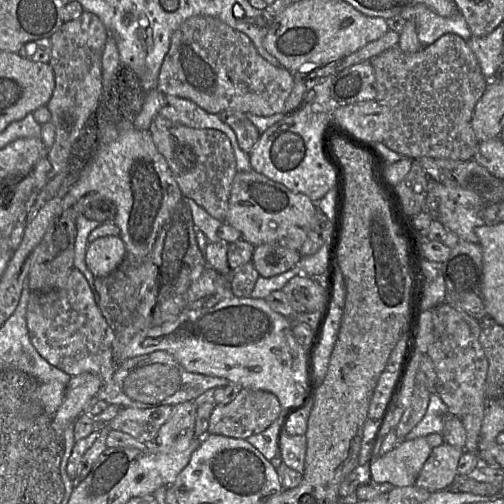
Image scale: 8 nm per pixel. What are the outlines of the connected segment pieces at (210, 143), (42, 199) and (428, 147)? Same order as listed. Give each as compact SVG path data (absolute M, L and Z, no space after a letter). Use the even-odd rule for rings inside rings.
M158 114L149 131L158 151L165 157L183 197L193 199L212 217L226 222L233 179L238 172L229 138L217 129L190 128Z
M84 10L77 18L64 22L49 38L51 41L51 58L48 64L52 67L55 77L55 88L47 103L47 107L51 113L51 122L55 127L55 141L51 148L47 150L47 157L51 164L51 170L44 185L41 188L34 188L34 191L25 202L23 212L11 234L11 248L14 251L22 241L26 226L31 222L40 208L56 196L60 186L66 179L73 144L100 103L102 95L102 53L108 35L108 30L105 28L100 18L91 12Z
M447 33L416 53L404 53L392 47L371 59L376 77L376 101L389 107L392 123L383 143L391 150L413 160L432 157L469 160L474 157L478 140L472 128L474 108L484 94L489 80L483 75L478 59L468 42L457 34Z

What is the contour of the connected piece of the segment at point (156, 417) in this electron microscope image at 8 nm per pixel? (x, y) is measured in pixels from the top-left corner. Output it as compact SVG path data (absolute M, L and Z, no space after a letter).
M171 405L149 409L124 407L107 425L110 429L128 433L141 442L151 443L170 417L172 410Z

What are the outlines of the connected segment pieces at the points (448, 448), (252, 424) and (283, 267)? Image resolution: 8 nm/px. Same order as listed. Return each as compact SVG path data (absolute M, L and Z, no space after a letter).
M446 442L433 448L414 485L431 493L450 489L458 476L457 467L464 451Z
M242 389L231 402L216 405L209 420L208 433L247 439L264 431L281 414L281 404L274 394Z
M262 244L255 247L251 262L260 276L270 278L292 269L301 259L299 250L276 244Z

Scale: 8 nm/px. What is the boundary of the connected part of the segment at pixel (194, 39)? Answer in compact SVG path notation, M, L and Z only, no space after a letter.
M205 15L190 17L173 33L157 82L165 95L189 99L208 113L232 109L257 116L283 112L293 87L294 74L265 60L246 34Z

